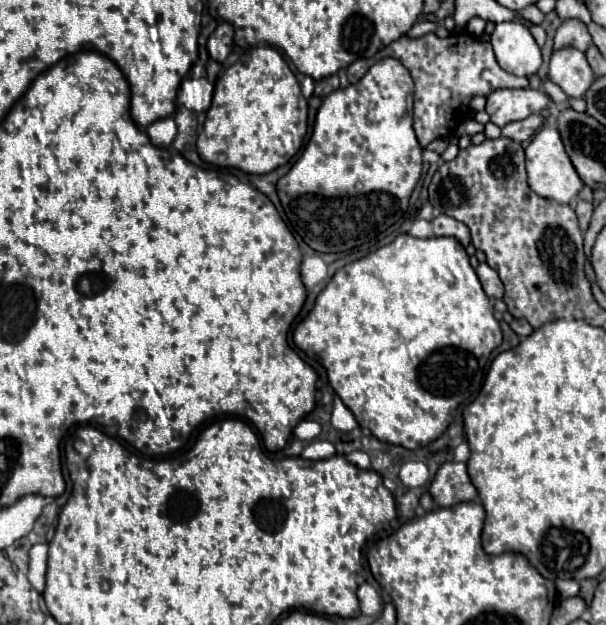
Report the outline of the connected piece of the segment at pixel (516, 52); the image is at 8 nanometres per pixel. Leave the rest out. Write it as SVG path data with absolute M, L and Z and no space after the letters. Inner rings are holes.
M519 22L495 24L489 38L499 66L515 76L531 76L541 68L541 50L531 32Z

